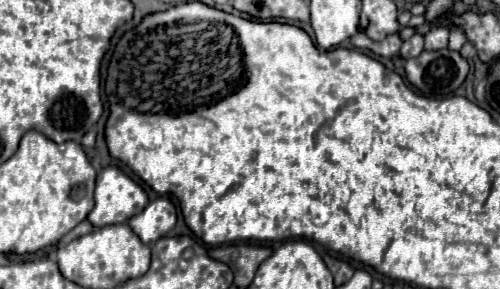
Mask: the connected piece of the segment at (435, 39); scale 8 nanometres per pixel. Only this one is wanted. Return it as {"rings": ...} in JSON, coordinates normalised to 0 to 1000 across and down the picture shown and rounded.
{"rings":[[[868,97],[848,131],[852,173],[884,173],[884,166],[892,166],[892,152],[896,152],[896,104],[888,104],[888,97]]]}

